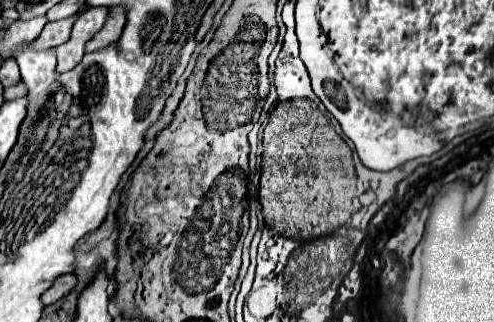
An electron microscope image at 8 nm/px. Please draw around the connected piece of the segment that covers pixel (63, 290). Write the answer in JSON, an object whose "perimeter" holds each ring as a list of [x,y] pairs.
{"perimeter":[[[75,275],[59,277],[59,279],[55,281],[55,285],[53,285],[41,299],[43,299],[43,303],[47,303],[47,305],[57,303],[57,301],[63,299],[65,295],[69,295],[69,293],[75,289],[75,285],[77,285],[77,277],[75,277]]]}

